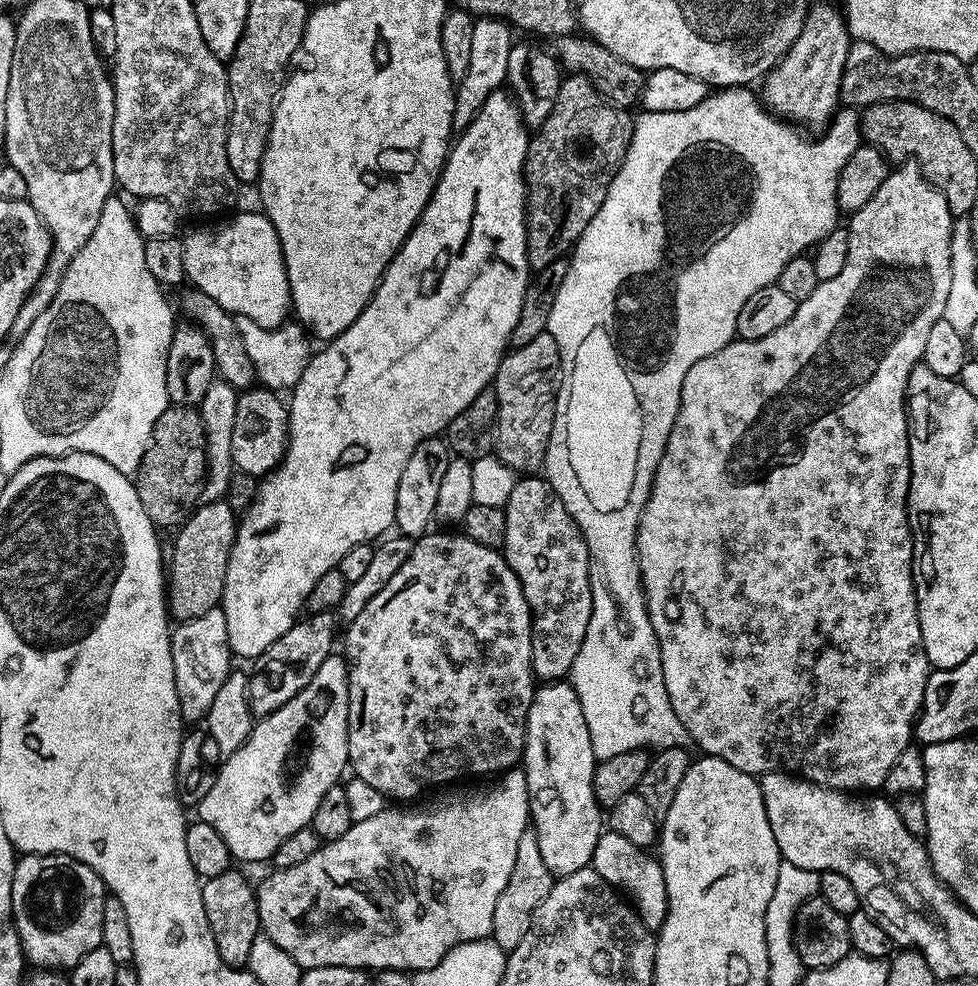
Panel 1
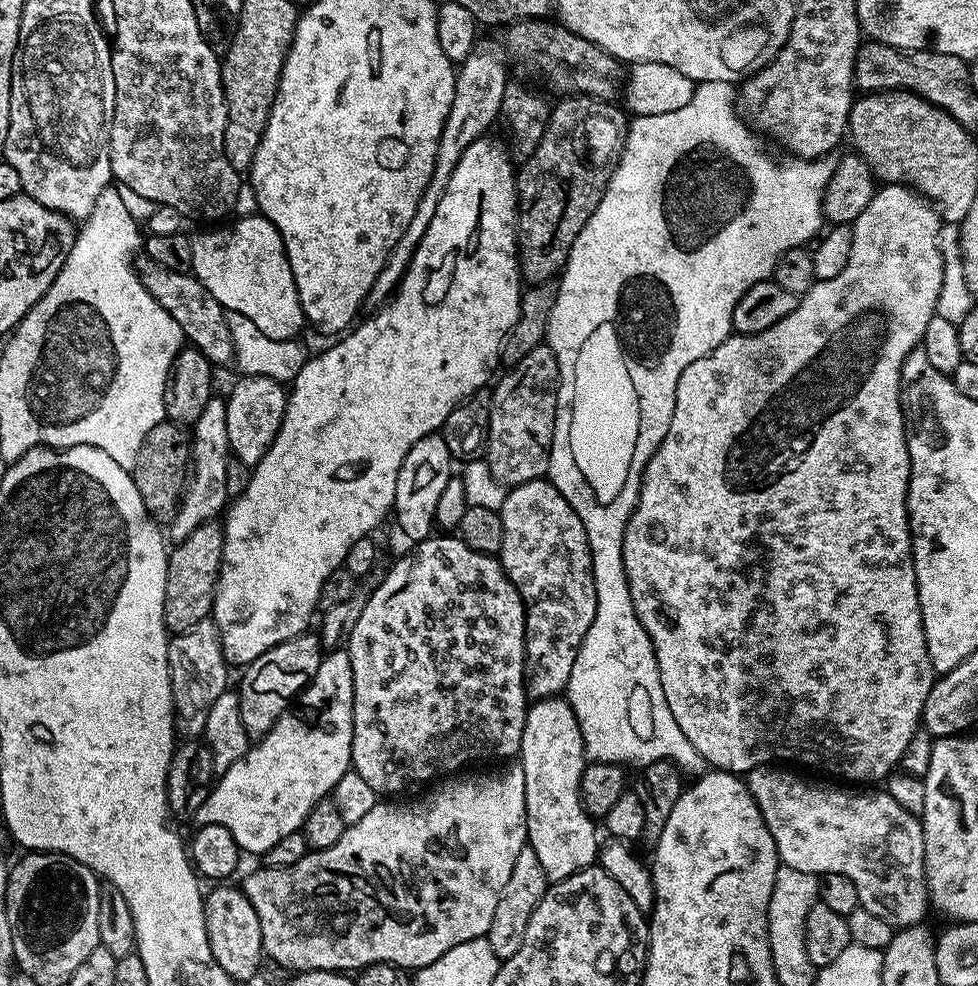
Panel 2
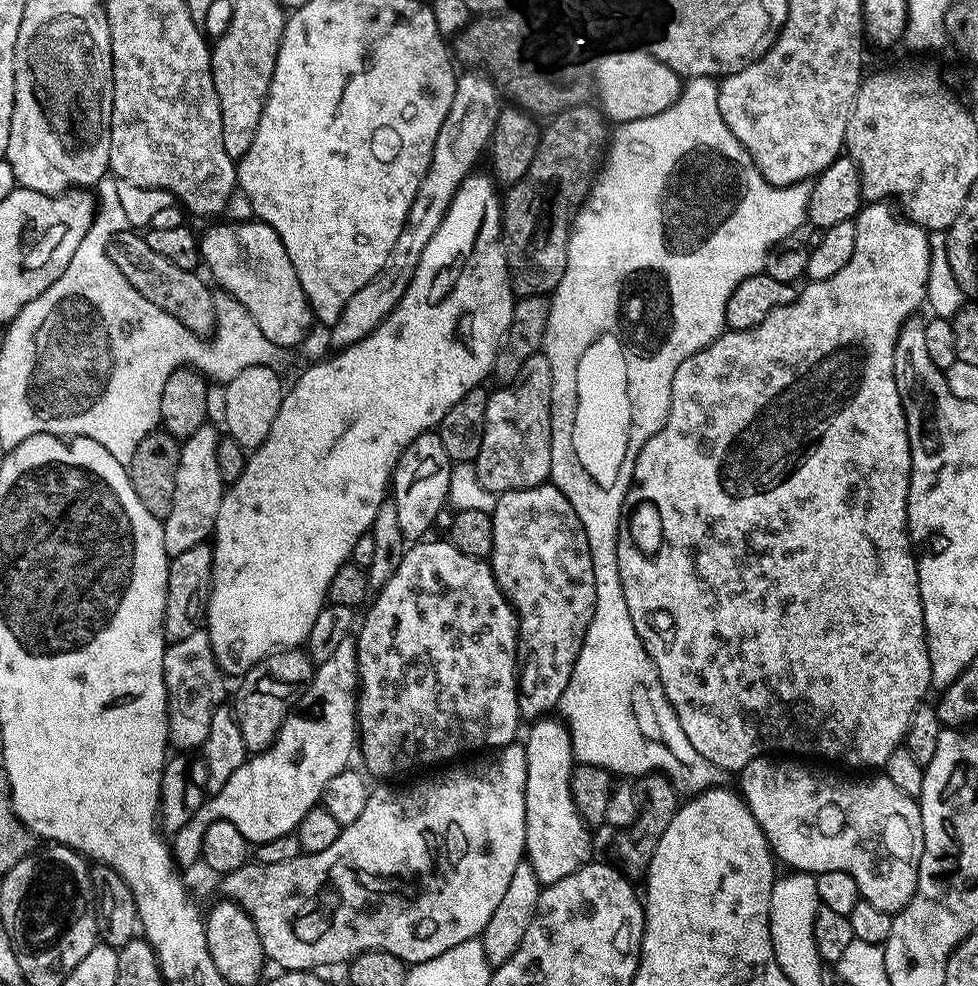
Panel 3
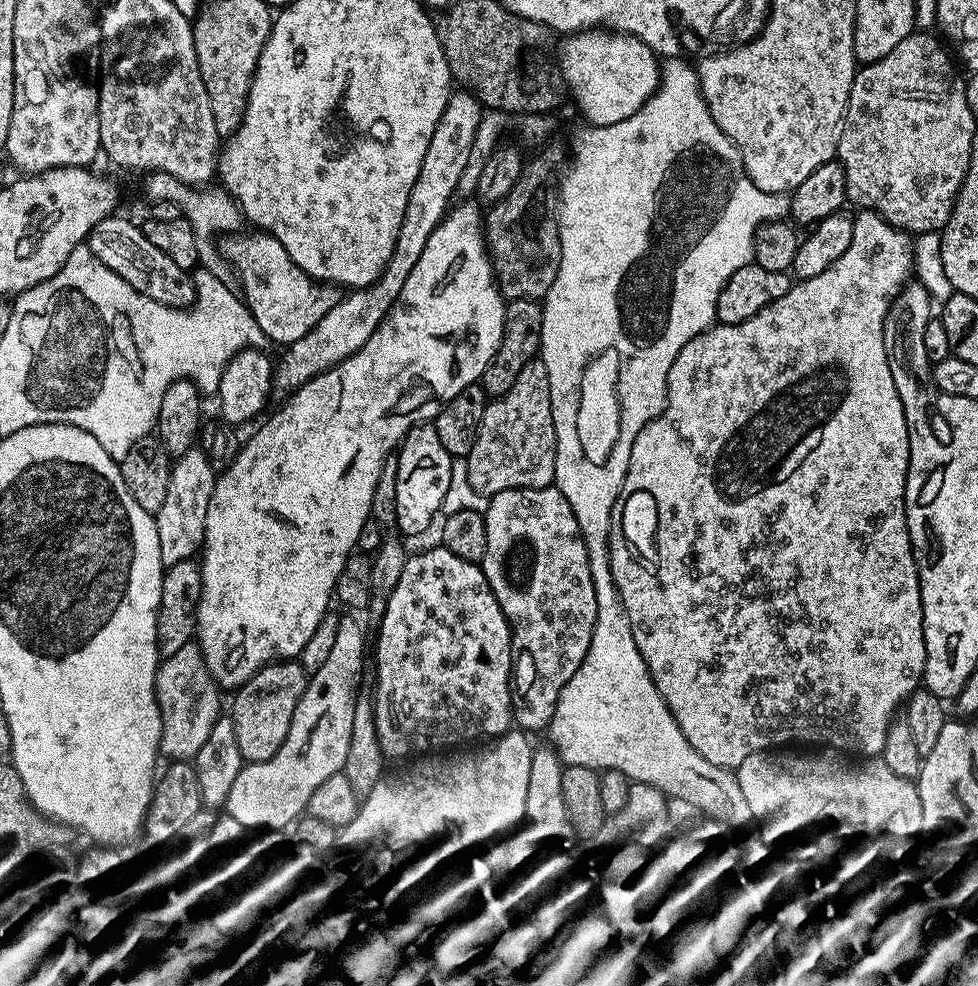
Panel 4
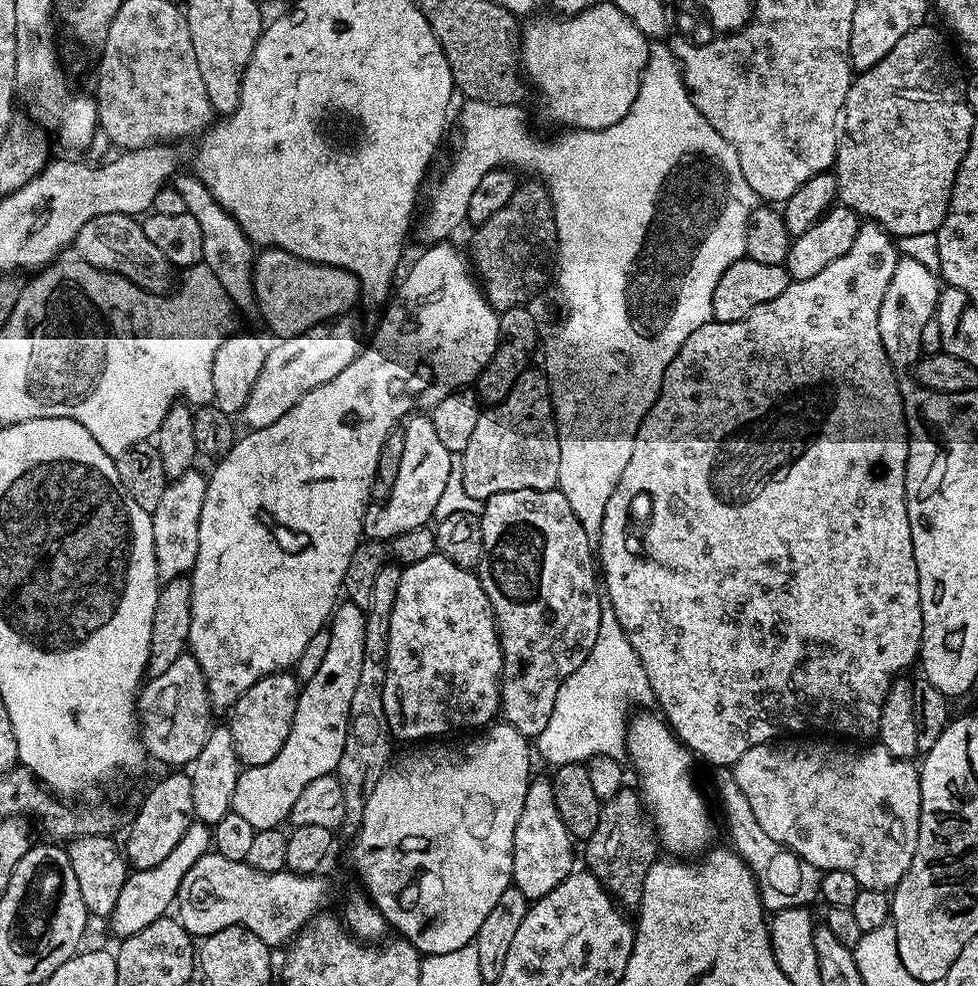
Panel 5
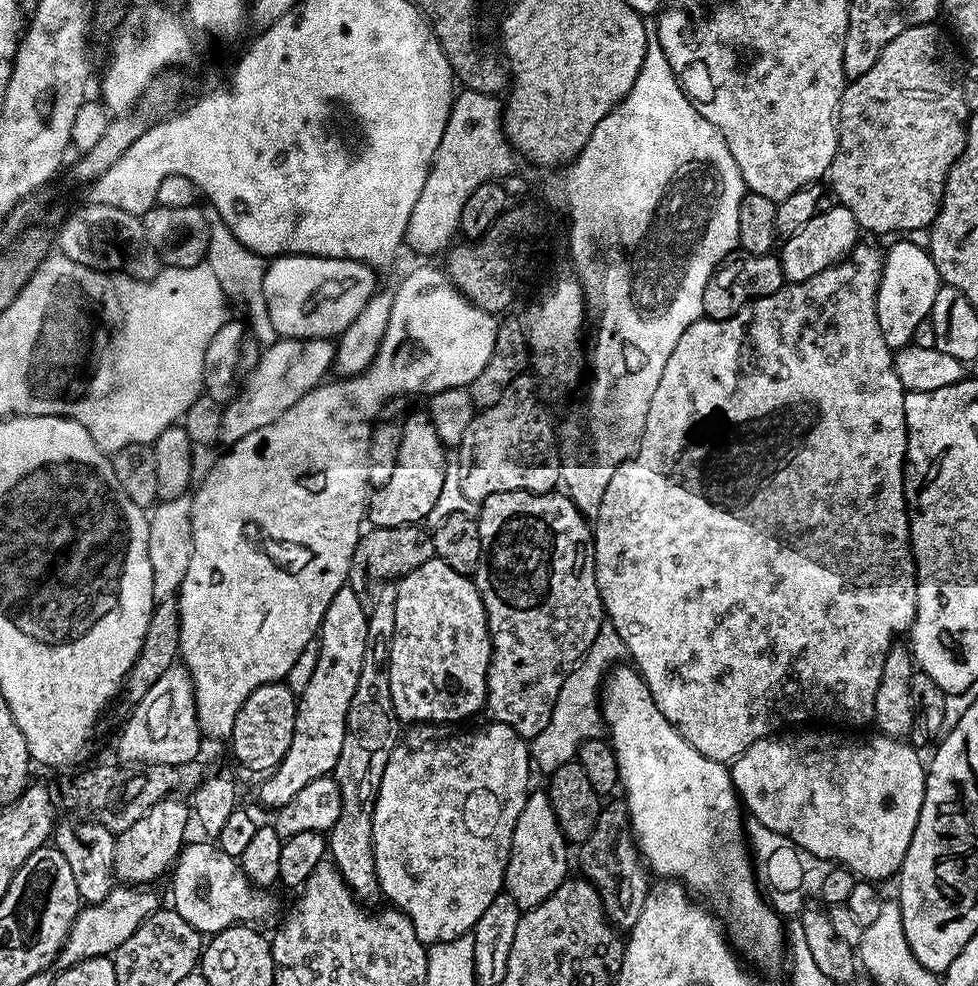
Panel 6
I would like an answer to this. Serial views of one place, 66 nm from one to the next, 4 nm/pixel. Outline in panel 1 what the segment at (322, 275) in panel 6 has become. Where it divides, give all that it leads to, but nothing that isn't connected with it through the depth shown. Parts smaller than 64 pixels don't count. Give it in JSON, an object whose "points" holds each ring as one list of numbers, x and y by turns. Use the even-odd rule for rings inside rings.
{"points":[[237,211,235,215,229,215,225,224,208,222,205,228,183,233,182,259,186,261,187,283,195,291,210,294,222,310,235,317,251,318,263,328,279,328,293,311,294,297,278,230,274,230,263,211]]}

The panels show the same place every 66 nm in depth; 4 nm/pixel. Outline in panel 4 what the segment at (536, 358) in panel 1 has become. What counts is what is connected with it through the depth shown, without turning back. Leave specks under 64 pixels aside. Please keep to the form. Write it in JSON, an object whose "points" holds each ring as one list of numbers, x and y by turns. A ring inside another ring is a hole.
{"points":[[539,358,526,362,514,386,510,386,506,394,497,396,489,402,482,414,482,426,478,426,478,438,474,442,474,450,470,450,466,459,470,486,474,486,478,494,489,498,511,488,546,488,555,481,556,435,552,417,552,383,550,370,546,370,546,362,542,362]]}

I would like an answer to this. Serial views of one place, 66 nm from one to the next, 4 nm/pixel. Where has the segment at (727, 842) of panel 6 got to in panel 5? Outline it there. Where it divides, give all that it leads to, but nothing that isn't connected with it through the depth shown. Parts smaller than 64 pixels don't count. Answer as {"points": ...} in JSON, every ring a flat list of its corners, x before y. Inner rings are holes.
{"points":[[635,715,629,721,626,756,632,759,640,775,638,788,652,823,656,825,659,847,663,851,665,848,668,851,665,853,673,857,692,858,703,853,713,843,712,812,708,809,707,798,700,793,692,777,693,753,676,739,667,723,659,715,656,716]]}

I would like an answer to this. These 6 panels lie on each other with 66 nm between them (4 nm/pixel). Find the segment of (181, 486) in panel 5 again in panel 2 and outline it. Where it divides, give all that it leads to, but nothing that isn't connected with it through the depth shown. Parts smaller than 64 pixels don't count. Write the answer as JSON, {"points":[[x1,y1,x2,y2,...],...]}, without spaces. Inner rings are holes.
{"points":[[210,399,206,402,206,410,202,410,202,414,196,419,196,423,191,425,192,462,190,475,186,481,184,494,180,497,180,506,176,511,176,517,171,520,166,528,167,535,169,537,172,535,173,541,185,540,187,536,194,534,194,530,198,530,198,526,202,526,207,520,216,520,225,511,226,505,229,503,230,499,226,492,226,466,230,457,231,446,226,432,226,408,227,406,223,399]]}

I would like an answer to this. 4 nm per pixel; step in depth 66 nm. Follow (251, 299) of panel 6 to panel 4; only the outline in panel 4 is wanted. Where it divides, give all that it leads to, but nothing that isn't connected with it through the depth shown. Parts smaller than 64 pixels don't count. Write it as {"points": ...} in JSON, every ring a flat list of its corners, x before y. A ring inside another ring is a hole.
{"points":[[165,172,151,173,145,180,148,181,144,184,144,192,149,196,149,201,174,202,174,206,178,206,181,216,190,222,190,226,194,226,194,238,198,238,199,267,205,268,208,271,205,273,211,279,229,286,235,285,237,283,235,271,218,247,218,236,216,240,216,232,232,234,239,229,236,228,239,224,245,223,244,214,236,204,235,196,231,196,229,192,223,190,208,192,212,190,204,186,178,182,178,178]]}

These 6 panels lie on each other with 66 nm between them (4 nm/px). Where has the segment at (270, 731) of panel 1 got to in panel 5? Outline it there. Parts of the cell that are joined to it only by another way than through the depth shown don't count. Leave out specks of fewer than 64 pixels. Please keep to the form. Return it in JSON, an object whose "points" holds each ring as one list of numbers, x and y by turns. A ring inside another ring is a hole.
{"points":[[347,602,337,603,327,625,330,648,326,650,326,658,314,673,314,678,303,681,286,746,278,750,278,758,274,758,274,762,241,771,234,786,232,811,242,814,250,826,258,830,281,827,288,820,298,794,302,794,314,778,335,773,342,758,342,746,346,746,350,698,354,698,358,673,362,670,365,615,365,609]]}

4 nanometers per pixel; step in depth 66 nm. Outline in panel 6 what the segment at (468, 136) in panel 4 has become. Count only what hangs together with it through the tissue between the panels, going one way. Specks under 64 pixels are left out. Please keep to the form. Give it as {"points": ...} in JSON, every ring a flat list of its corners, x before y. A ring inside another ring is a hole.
{"points":[[277,338,274,343,267,345,236,396,223,405,220,440,228,446,237,444,239,440,246,438,246,434,254,434,254,430,262,430,262,426,270,426,270,422,282,418,282,414,286,414,286,410,290,410,290,406,294,406,294,402,302,398,302,394,325,383,326,377,333,371,335,352,336,345,328,338]]}

